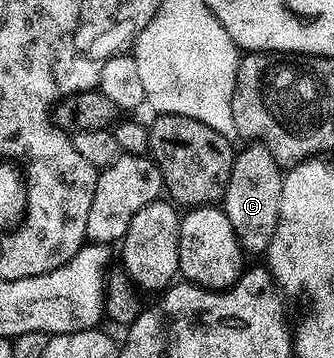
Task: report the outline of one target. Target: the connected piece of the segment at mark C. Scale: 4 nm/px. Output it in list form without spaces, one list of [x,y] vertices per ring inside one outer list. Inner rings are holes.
[[[249,143],[246,149],[236,154],[231,167],[230,181],[227,183],[223,198],[223,208],[227,219],[231,219],[231,227],[235,231],[237,241],[246,254],[268,254],[269,244],[275,235],[275,227],[279,223],[279,203],[281,202],[282,166],[262,145]]]

